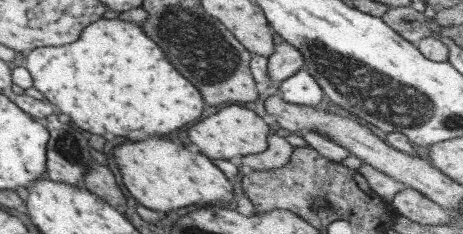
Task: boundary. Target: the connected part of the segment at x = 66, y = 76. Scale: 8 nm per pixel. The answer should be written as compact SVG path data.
M100 18L85 27L77 41L27 51L23 65L32 76L33 86L45 95L48 103L56 105L59 113L70 115L78 127L94 135L114 133L118 137L126 137L126 127L128 131L164 135L200 119L200 115L204 113L204 99L200 91L188 79L184 79L170 65L170 61L166 61L162 49L152 39L148 39L141 23Z

